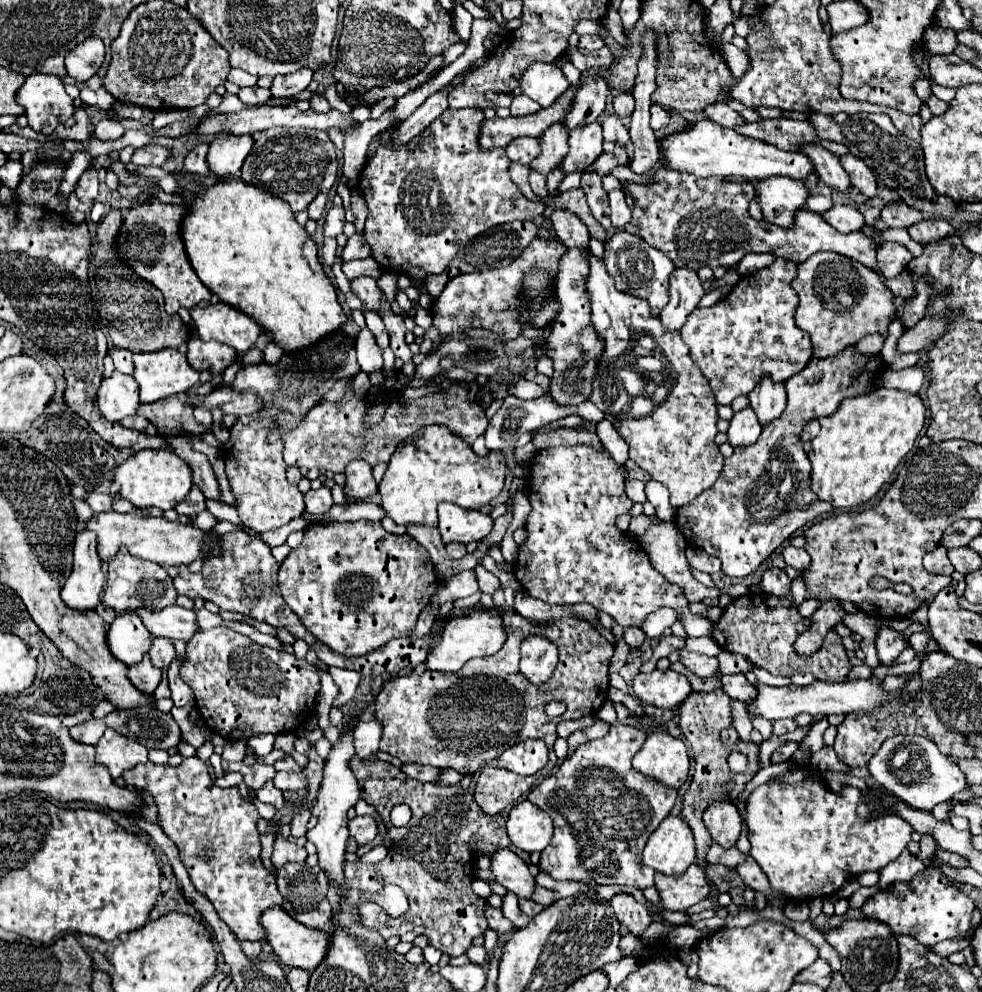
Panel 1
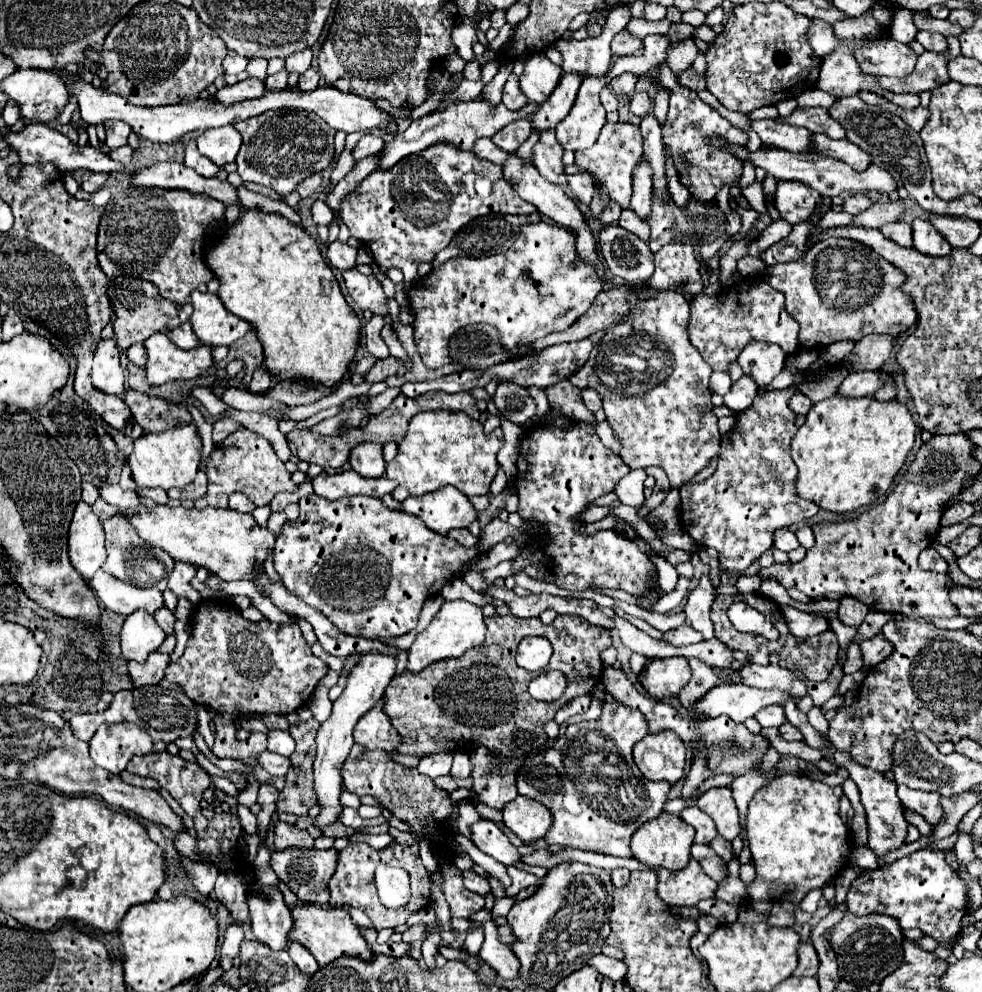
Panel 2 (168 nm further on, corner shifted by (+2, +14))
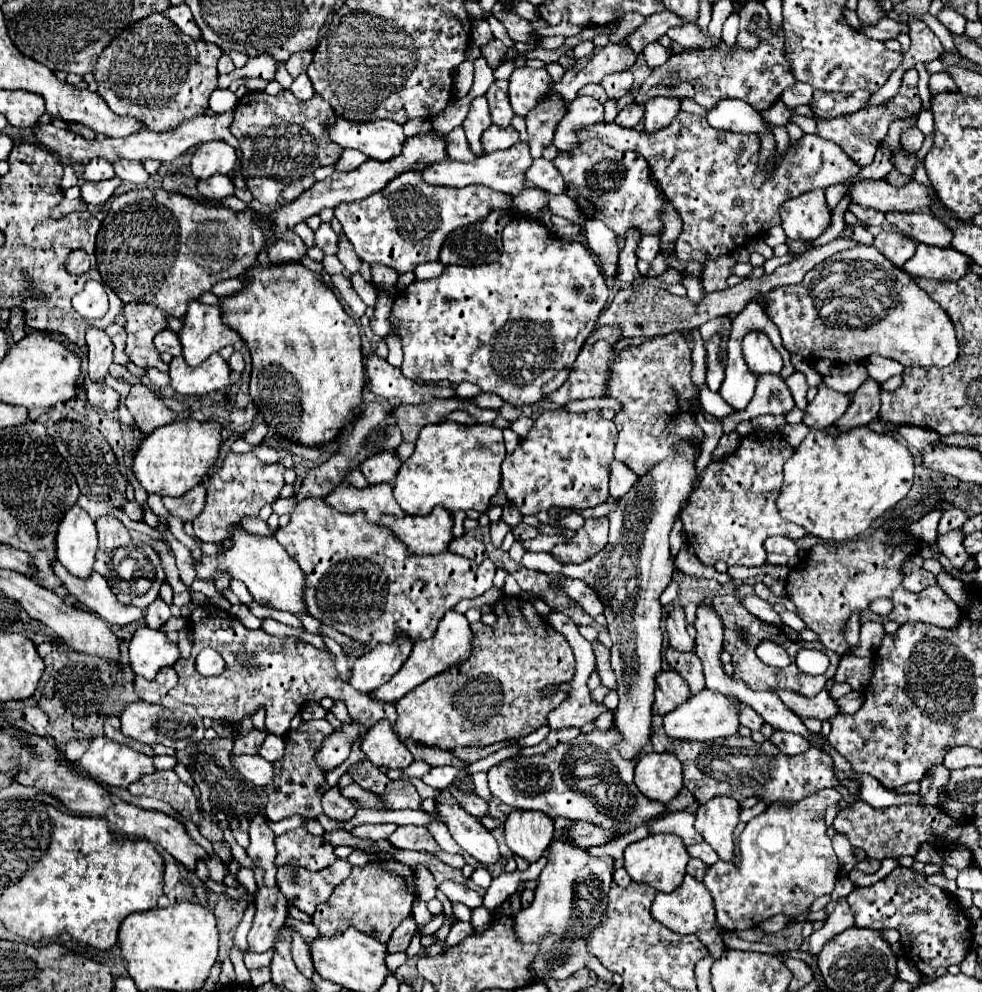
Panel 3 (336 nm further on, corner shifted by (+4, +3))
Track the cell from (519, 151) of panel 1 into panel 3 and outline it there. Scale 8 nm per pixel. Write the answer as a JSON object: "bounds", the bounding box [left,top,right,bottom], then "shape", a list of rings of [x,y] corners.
{"bounds":[481,125,519,153],"shape":[[[491,125],[481,137],[481,143],[487,153],[499,151],[499,149],[509,149],[517,141],[519,141],[519,133],[513,127],[497,127],[497,125]]]}

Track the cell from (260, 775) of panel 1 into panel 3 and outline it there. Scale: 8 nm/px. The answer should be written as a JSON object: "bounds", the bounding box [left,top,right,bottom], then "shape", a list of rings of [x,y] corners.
{"bounds":[232,727,267,755],"shape":[[[255,727],[245,735],[235,735],[235,747],[233,747],[232,752],[235,755],[241,755],[241,753],[255,755],[259,751],[265,735],[267,735],[265,729],[255,729]]]}

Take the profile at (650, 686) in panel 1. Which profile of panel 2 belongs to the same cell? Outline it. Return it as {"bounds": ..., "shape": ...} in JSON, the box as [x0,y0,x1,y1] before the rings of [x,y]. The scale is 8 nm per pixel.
{"bounds":[639,658,691,700],"shape":[[[653,658],[639,674],[641,686],[655,700],[667,700],[691,678],[691,668],[685,658]]]}

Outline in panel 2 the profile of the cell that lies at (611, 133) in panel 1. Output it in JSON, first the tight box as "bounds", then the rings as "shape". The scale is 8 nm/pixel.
{"bounds":[601,88,617,112],"shape":[[[603,88],[603,92],[601,92],[601,104],[603,104],[603,108],[607,112],[615,112],[617,110],[617,96],[611,94],[609,88]]]}

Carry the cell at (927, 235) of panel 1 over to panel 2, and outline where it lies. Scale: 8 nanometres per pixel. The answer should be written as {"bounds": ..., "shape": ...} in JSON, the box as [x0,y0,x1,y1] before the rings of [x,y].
{"bounds":[911,218,951,256],"shape":[[[915,218],[911,226],[915,230],[913,244],[919,252],[925,252],[929,256],[945,256],[947,252],[951,252],[951,246],[947,244],[947,240],[943,236],[939,236],[937,228],[931,222]]]}

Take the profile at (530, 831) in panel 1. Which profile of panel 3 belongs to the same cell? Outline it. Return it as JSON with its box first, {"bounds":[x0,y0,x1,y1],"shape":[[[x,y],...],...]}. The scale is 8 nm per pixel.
{"bounds":[505,811,553,863],"shape":[[[513,811],[505,823],[505,841],[509,849],[529,863],[541,859],[553,841],[553,819],[543,811]]]}

